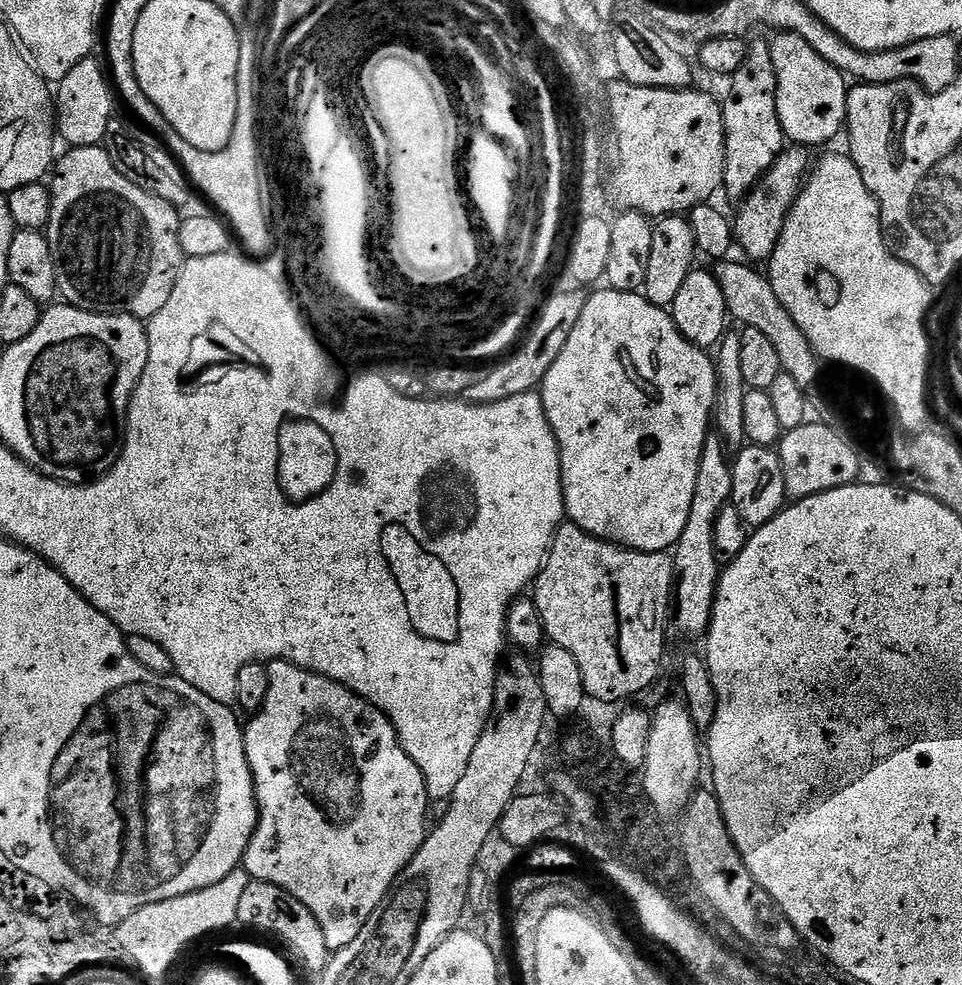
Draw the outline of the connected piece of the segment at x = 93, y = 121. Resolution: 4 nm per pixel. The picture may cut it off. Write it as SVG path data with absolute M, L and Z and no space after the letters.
M96 58L78 62L78 66L74 66L74 70L70 70L70 74L66 74L66 78L59 81L55 89L56 126L59 139L63 143L65 140L65 145L73 148L95 148L113 127L114 88L110 83L110 76L105 65L101 61L100 64Z

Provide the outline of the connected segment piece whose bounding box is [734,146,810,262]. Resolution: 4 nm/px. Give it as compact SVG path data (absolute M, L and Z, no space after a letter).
M785 147L783 154L776 159L770 171L752 187L751 192L739 201L740 208L734 212L734 240L745 252L747 259L752 262L762 260L768 262L778 246L779 236L782 234L784 223L791 212L791 208L799 198L800 190L804 187L806 177L810 172L808 156L803 147Z

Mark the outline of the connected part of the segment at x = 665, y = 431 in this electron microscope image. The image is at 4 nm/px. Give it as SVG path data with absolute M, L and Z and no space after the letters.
M604 286L587 297L582 318L570 333L562 354L550 366L538 391L546 410L546 418L552 427L554 438L560 447L560 477L564 491L564 510L567 519L583 532L608 540L633 552L668 552L675 549L682 530L686 530L686 518L690 518L690 502L694 502L694 482L698 478L698 462L702 458L704 443L710 435L716 407L716 366L713 357L705 349L691 342L681 334L672 321L671 311L654 306L639 292L619 292Z

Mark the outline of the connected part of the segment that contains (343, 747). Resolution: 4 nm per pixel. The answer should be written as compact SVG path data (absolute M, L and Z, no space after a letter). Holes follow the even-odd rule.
M273 660L267 665L269 674L269 693L266 694L264 705L260 711L247 721L244 728L244 749L248 765L252 771L253 789L256 794L258 817L256 832L248 843L244 852L242 866L249 877L257 883L276 885L280 889L290 893L308 912L315 914L317 921L322 923L323 936L326 938L327 948L330 952L345 948L350 942L354 942L362 932L363 926L369 921L370 915L377 909L377 906L388 896L395 884L397 877L401 875L404 868L413 860L428 833L426 818L428 816L428 788L425 786L425 778L412 756L406 754L406 750L400 744L398 734L394 726L386 718L382 710L378 710L370 702L363 700L358 694L354 694L344 684L334 682L325 676L319 676L313 672L307 672L304 668L294 666L285 660ZM299 764L315 764L322 768L322 798L328 804L342 802L345 798L355 800L360 805L359 815L347 826L332 824L329 818L320 810L319 806L310 798L309 794L302 788L302 782L296 767Z

